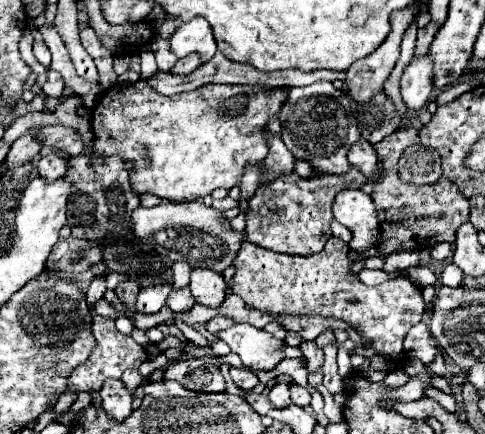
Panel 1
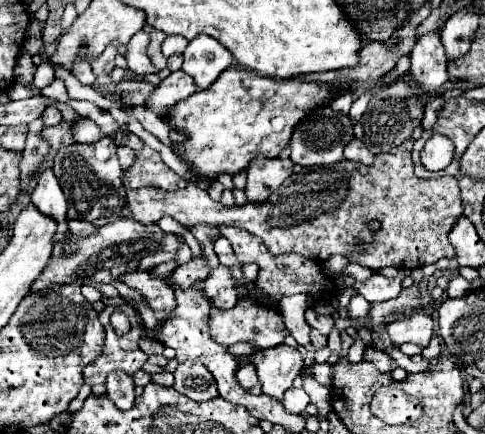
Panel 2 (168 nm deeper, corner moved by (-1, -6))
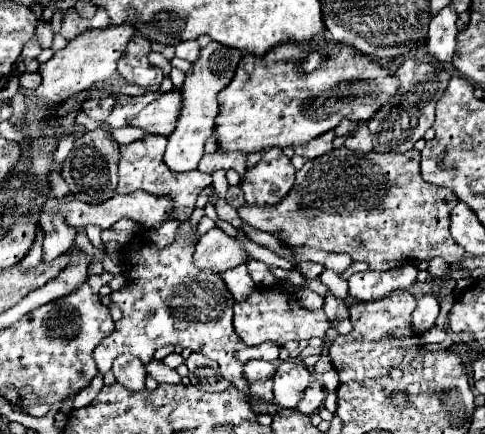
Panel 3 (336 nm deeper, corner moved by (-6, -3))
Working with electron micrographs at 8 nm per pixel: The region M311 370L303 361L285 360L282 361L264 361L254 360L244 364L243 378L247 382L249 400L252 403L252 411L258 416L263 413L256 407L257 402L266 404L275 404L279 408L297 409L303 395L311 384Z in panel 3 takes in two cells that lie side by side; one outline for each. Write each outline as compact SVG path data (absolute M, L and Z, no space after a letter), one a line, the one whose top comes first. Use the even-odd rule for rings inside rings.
M254 360L244 364L243 378L247 382L252 411L258 416L263 413L256 407L257 402L274 404L273 378L277 375L280 361Z
M285 360L273 378L274 404L279 408L297 409L311 384L311 370L303 361Z

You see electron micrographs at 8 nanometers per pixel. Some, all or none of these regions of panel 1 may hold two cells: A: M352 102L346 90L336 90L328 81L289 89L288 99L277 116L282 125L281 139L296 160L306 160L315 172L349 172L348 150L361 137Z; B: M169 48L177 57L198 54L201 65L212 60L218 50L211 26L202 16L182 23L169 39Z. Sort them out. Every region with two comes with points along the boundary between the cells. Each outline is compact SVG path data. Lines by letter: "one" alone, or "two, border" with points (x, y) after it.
A: one
B: one

